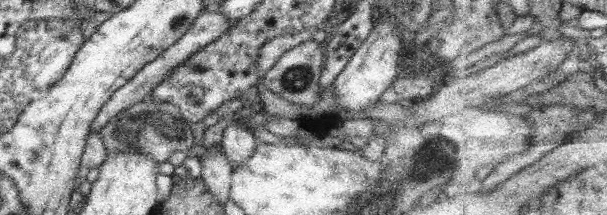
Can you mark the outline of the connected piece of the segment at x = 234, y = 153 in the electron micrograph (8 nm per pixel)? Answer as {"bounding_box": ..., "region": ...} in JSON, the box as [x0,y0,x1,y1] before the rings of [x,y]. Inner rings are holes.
{"bounding_box":[220,122,257,170],"region":[[[231,122],[222,130],[220,145],[222,153],[227,157],[227,162],[232,166],[232,170],[249,160],[257,142],[257,138],[241,124]]]}

